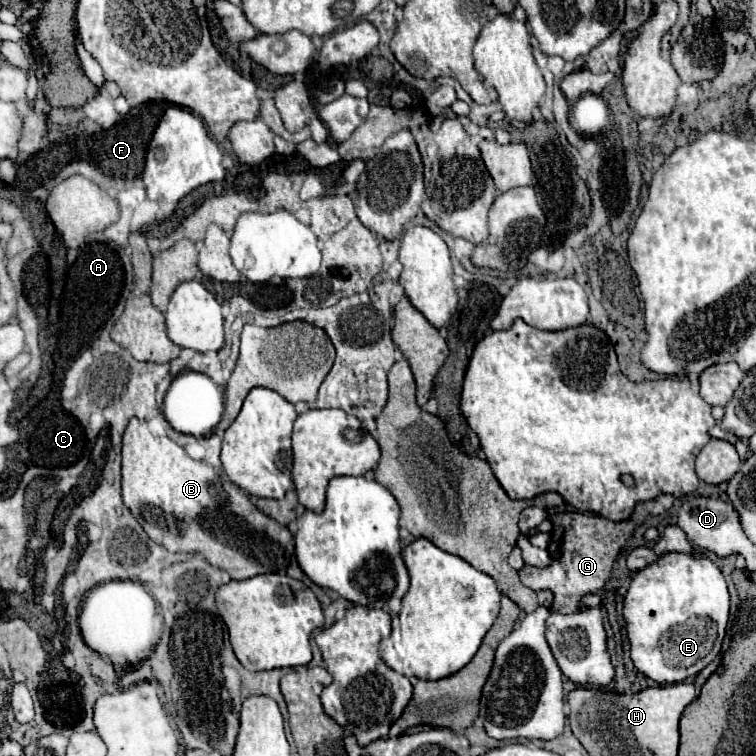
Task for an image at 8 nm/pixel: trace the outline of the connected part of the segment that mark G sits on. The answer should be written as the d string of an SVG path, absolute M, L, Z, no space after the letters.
M660 495L652 501L642 501L634 507L632 515L624 521L610 521L594 513L578 513L578 511L562 511L552 513L552 541L550 541L550 555L552 563L544 569L524 565L518 575L522 585L530 587L532 591L548 589L554 595L552 611L556 613L576 613L582 609L582 597L588 593L596 593L604 587L610 577L612 565L618 557L620 547L632 535L632 531L642 525L646 519L656 517L672 507L674 499L670 495Z

